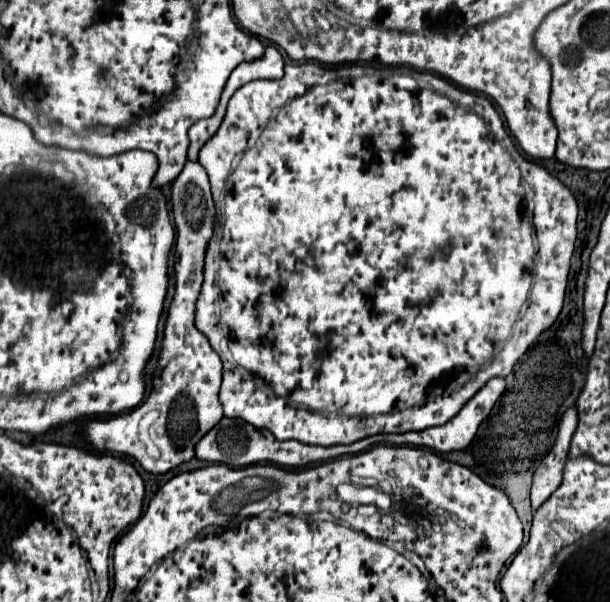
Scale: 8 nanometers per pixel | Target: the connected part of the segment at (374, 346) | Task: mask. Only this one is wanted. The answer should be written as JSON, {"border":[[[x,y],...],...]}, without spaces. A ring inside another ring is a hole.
{"border":[[[287,63],[285,65],[285,77],[277,79],[277,81],[251,81],[247,85],[243,85],[241,89],[237,89],[237,93],[231,97],[225,119],[219,127],[219,131],[203,145],[201,153],[199,153],[199,163],[205,167],[209,181],[211,181],[211,191],[213,191],[213,199],[215,199],[215,207],[217,207],[217,217],[215,217],[215,233],[211,237],[211,245],[207,245],[207,253],[205,253],[205,281],[201,285],[201,293],[199,299],[195,303],[195,327],[209,339],[211,347],[217,351],[217,355],[223,361],[223,383],[219,389],[219,401],[225,407],[225,417],[233,417],[233,419],[243,419],[255,427],[265,427],[269,429],[279,441],[287,441],[287,439],[295,439],[301,443],[311,443],[311,445],[323,445],[323,447],[331,447],[331,445],[349,445],[355,443],[363,437],[369,435],[377,435],[377,433],[407,433],[407,431],[423,431],[427,427],[435,427],[435,425],[443,425],[449,419],[453,419],[461,407],[493,377],[507,377],[513,369],[513,365],[519,361],[519,357],[535,343],[535,339],[549,329],[557,315],[561,313],[563,307],[563,299],[565,299],[565,287],[567,287],[567,273],[569,273],[569,261],[573,255],[573,243],[577,239],[577,201],[575,195],[571,193],[571,189],[561,183],[555,175],[551,175],[545,167],[537,165],[537,163],[529,163],[525,159],[521,159],[521,151],[517,149],[515,141],[507,135],[503,121],[499,117],[499,113],[495,111],[493,103],[479,95],[479,93],[471,93],[471,91],[463,91],[453,87],[451,83],[447,83],[445,79],[425,73],[425,81],[429,83],[427,87],[421,87],[421,83],[417,83],[411,75],[401,75],[395,73],[395,69],[373,69],[373,67],[361,67],[361,65],[349,65],[343,67],[343,75],[337,69],[327,69],[323,65],[317,63]],[[523,183],[529,183],[535,191],[535,209],[533,209],[533,223],[527,215],[527,207],[523,205],[525,199],[525,187]],[[535,229],[537,235],[537,243],[539,249],[535,251],[531,233]]]}

